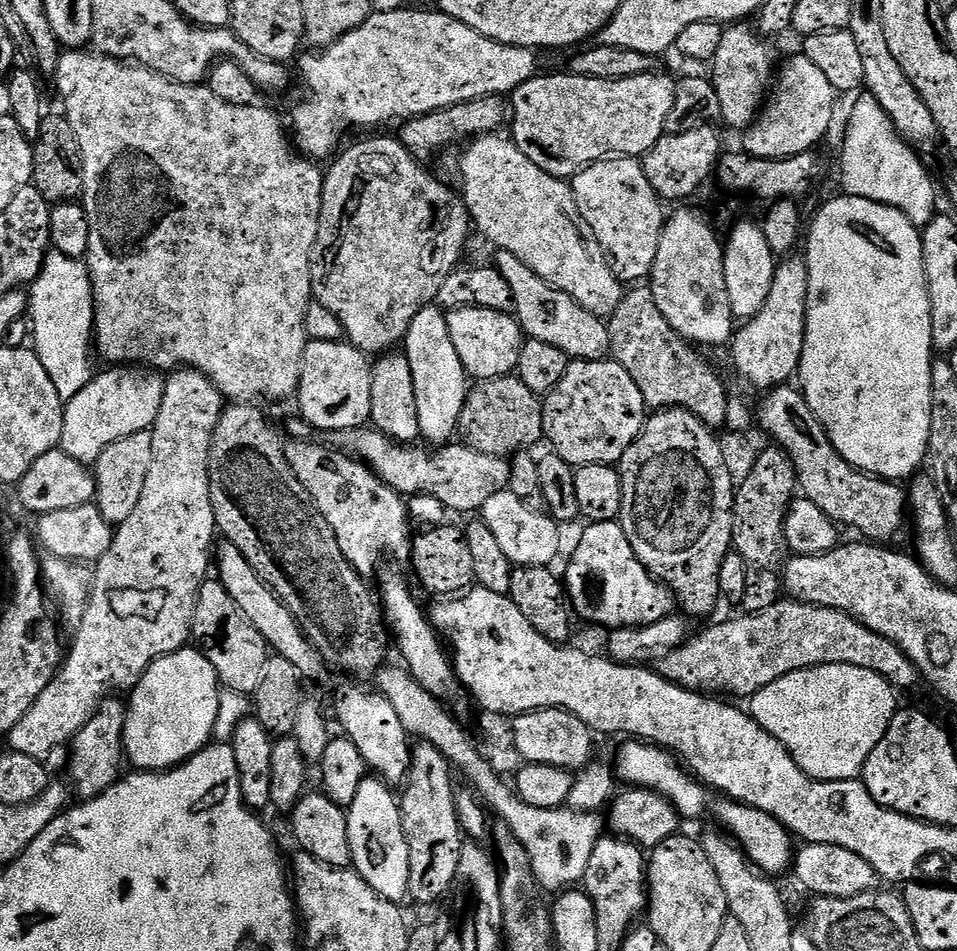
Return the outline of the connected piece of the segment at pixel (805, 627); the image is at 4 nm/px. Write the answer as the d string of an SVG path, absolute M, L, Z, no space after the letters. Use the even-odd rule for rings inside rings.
M792 600L786 602L786 604L777 602L761 612L740 614L740 617L737 615L735 618L718 622L722 624L706 629L701 636L696 636L693 640L691 637L683 647L676 648L661 660L655 661L655 671L659 673L661 679L680 689L699 694L719 694L724 698L732 698L728 696L751 698L754 694L758 694L758 690L770 686L770 682L778 682L778 678L786 678L786 674L827 664L849 664L858 666L862 670L870 670L897 690L914 687L916 680L918 684L916 668L896 644L874 634L863 624L845 616L843 612L834 611L832 608L815 608L810 604Z

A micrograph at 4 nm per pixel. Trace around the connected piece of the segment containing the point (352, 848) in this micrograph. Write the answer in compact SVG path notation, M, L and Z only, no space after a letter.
M365 778L358 786L358 794L354 798L348 813L348 850L351 867L366 883L384 900L400 902L407 897L408 879L410 878L410 854L406 846L406 838L402 830L402 818L397 797L392 797L393 790L380 778Z

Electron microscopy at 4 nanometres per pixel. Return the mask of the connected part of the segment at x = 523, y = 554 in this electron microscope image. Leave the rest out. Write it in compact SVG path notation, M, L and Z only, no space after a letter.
M508 490L495 492L482 510L482 521L494 536L502 556L512 566L543 568L551 565L560 548L560 536L556 533L557 521L547 515L535 516L527 503L520 501Z

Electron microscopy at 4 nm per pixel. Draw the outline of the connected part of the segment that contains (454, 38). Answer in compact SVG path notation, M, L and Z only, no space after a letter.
M407 7L396 9L392 13L373 11L366 18L366 22L362 22L362 26L358 26L319 54L312 54L316 56L299 57L300 76L308 89L292 108L290 136L295 147L305 157L316 162L324 159L327 161L341 147L340 139L351 128L380 128L383 124L394 123L395 120L415 120L418 116L428 116L431 112L484 100L488 96L504 98L538 75L538 52L535 48L499 44L478 34L478 30L470 30L470 26L466 26L461 20L450 18L439 10L408 11Z

